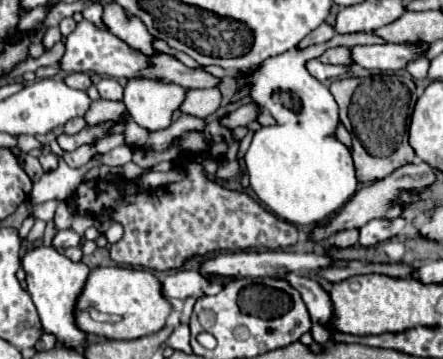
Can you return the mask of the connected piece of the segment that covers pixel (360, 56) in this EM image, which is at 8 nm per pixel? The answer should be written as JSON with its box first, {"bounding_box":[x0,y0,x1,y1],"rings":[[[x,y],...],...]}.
{"bounding_box":[351,45,427,71],"rings":[[[355,45],[351,47],[351,59],[363,69],[397,71],[425,51],[427,45]]]}

